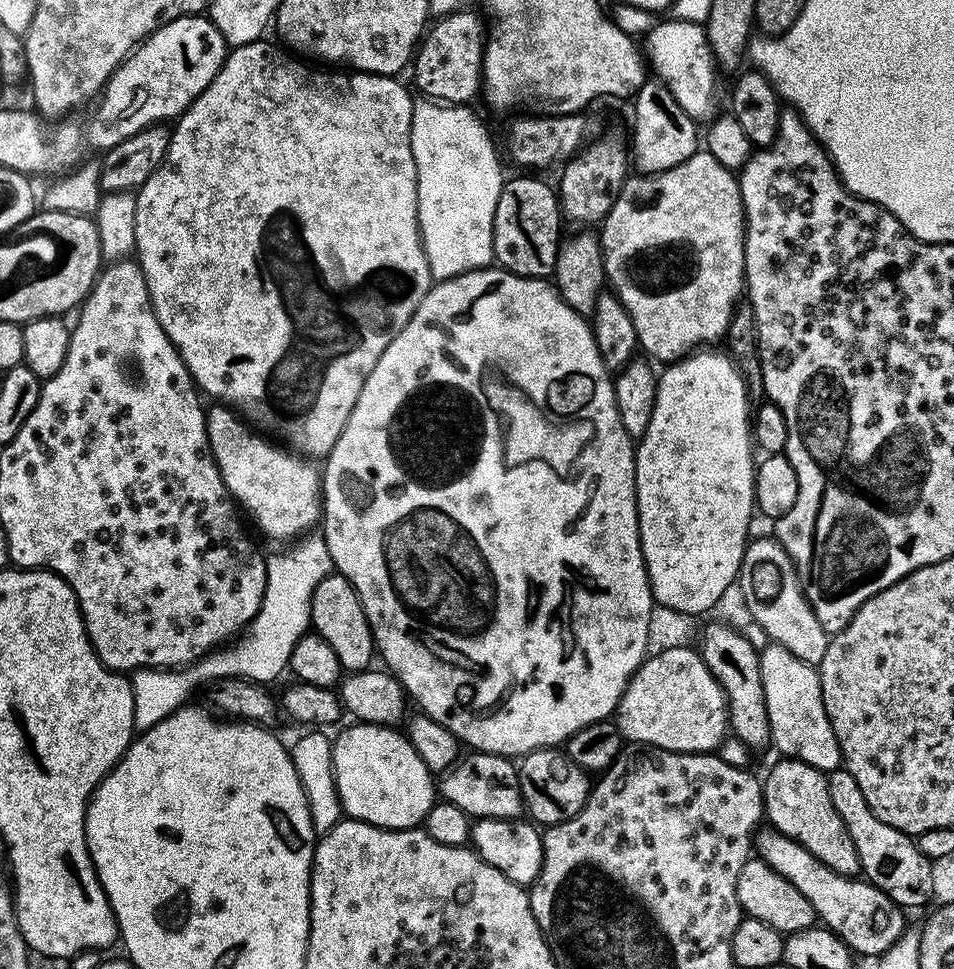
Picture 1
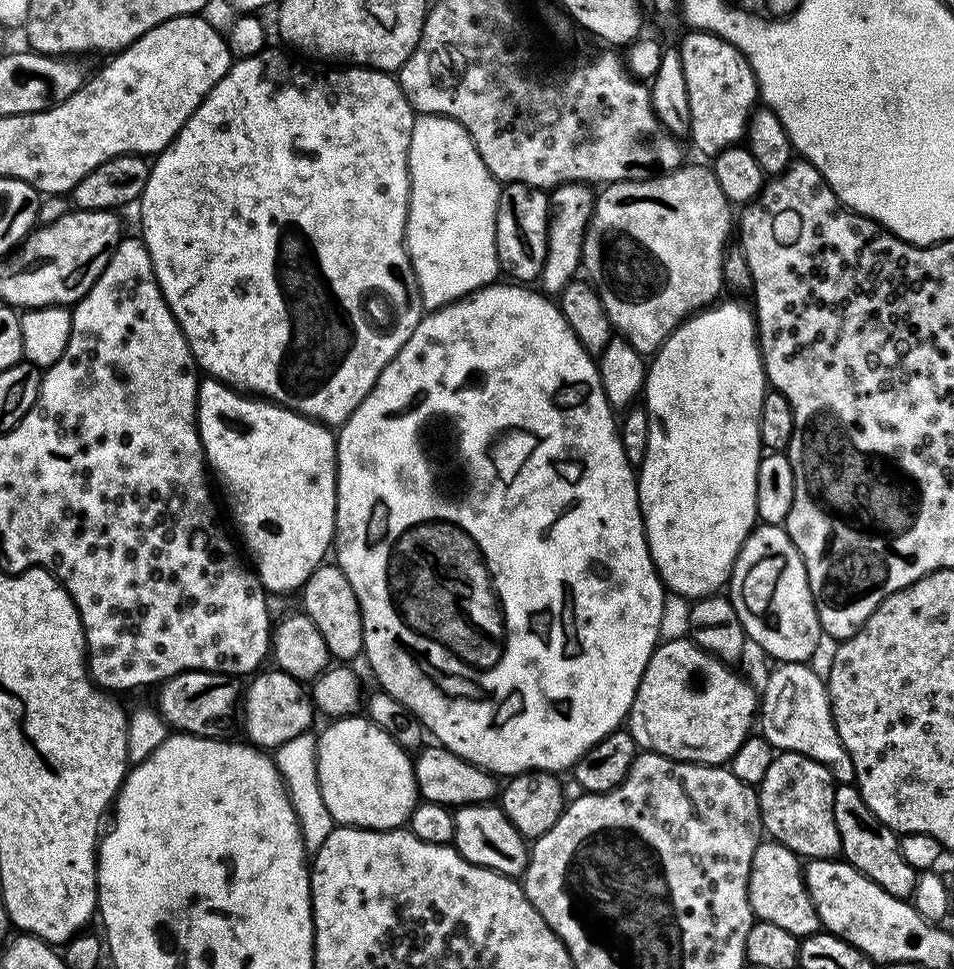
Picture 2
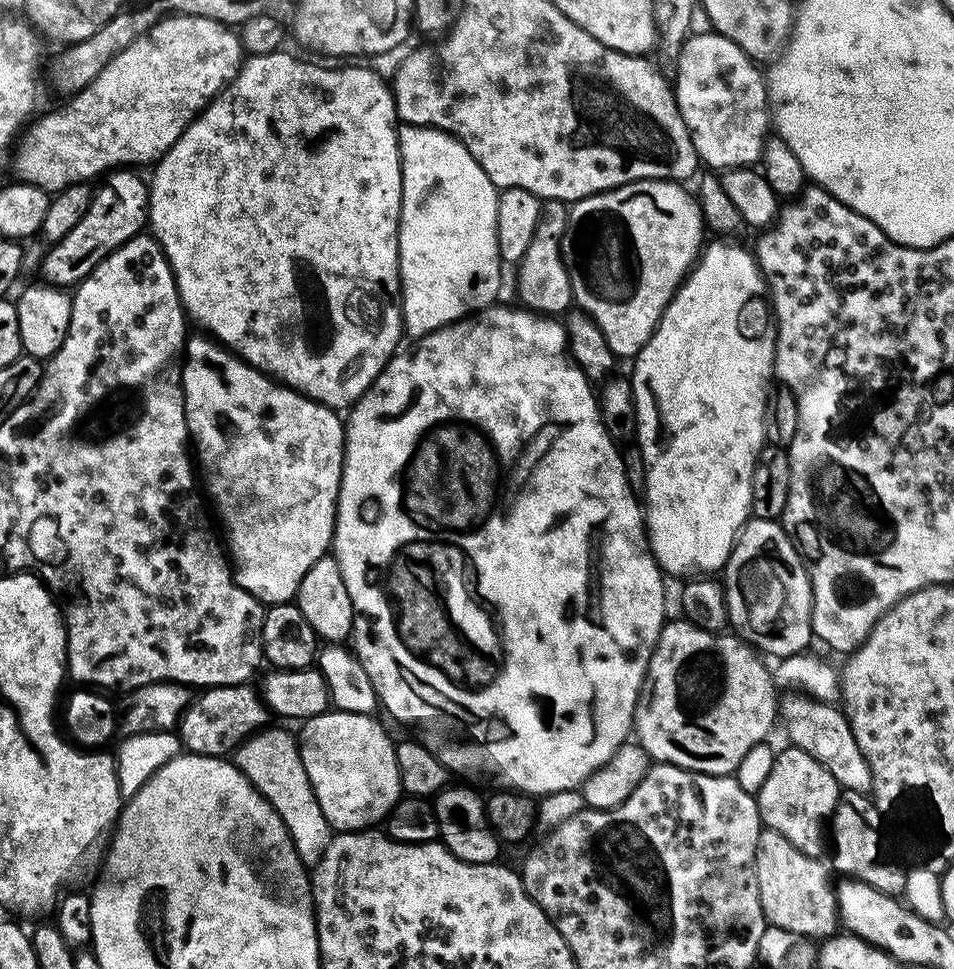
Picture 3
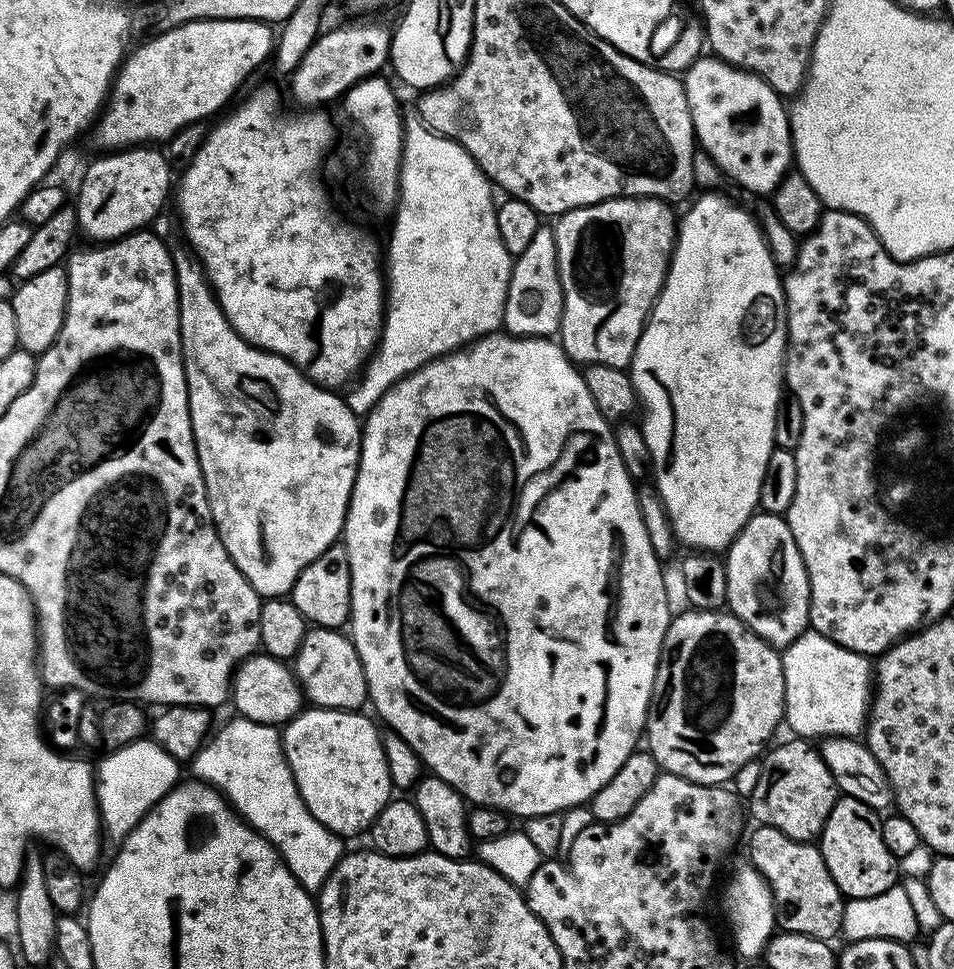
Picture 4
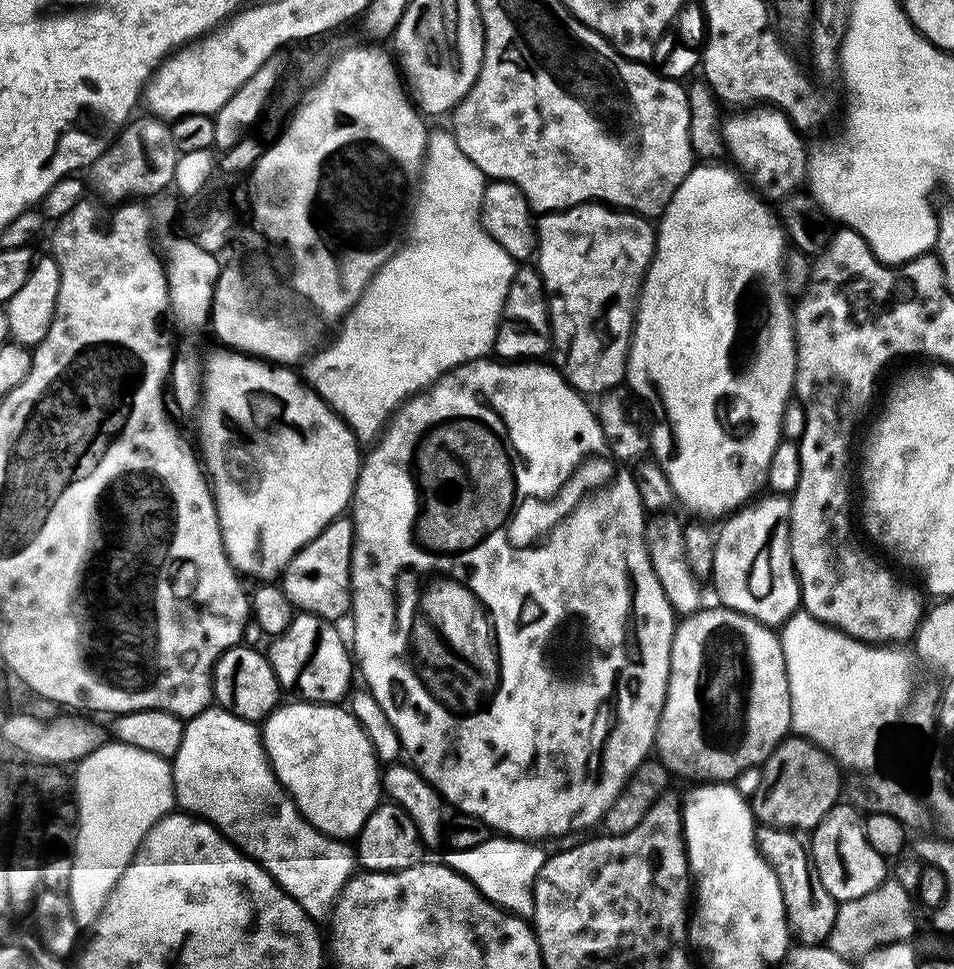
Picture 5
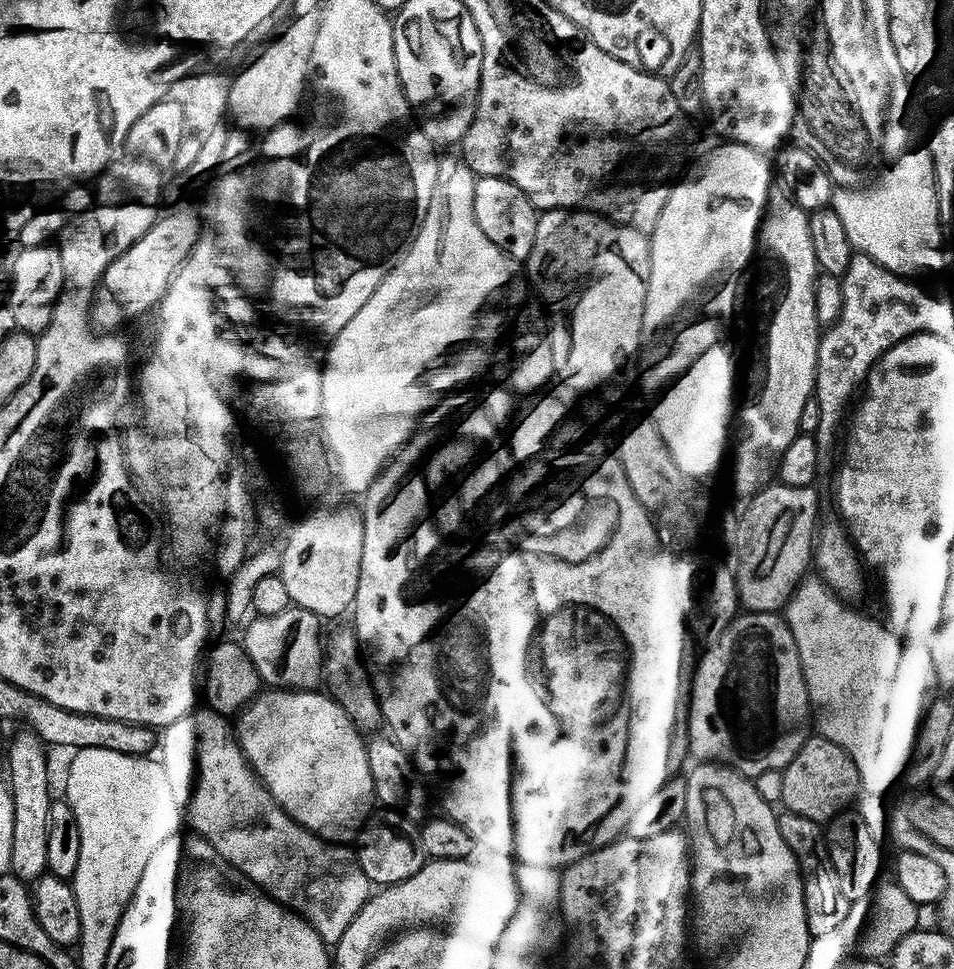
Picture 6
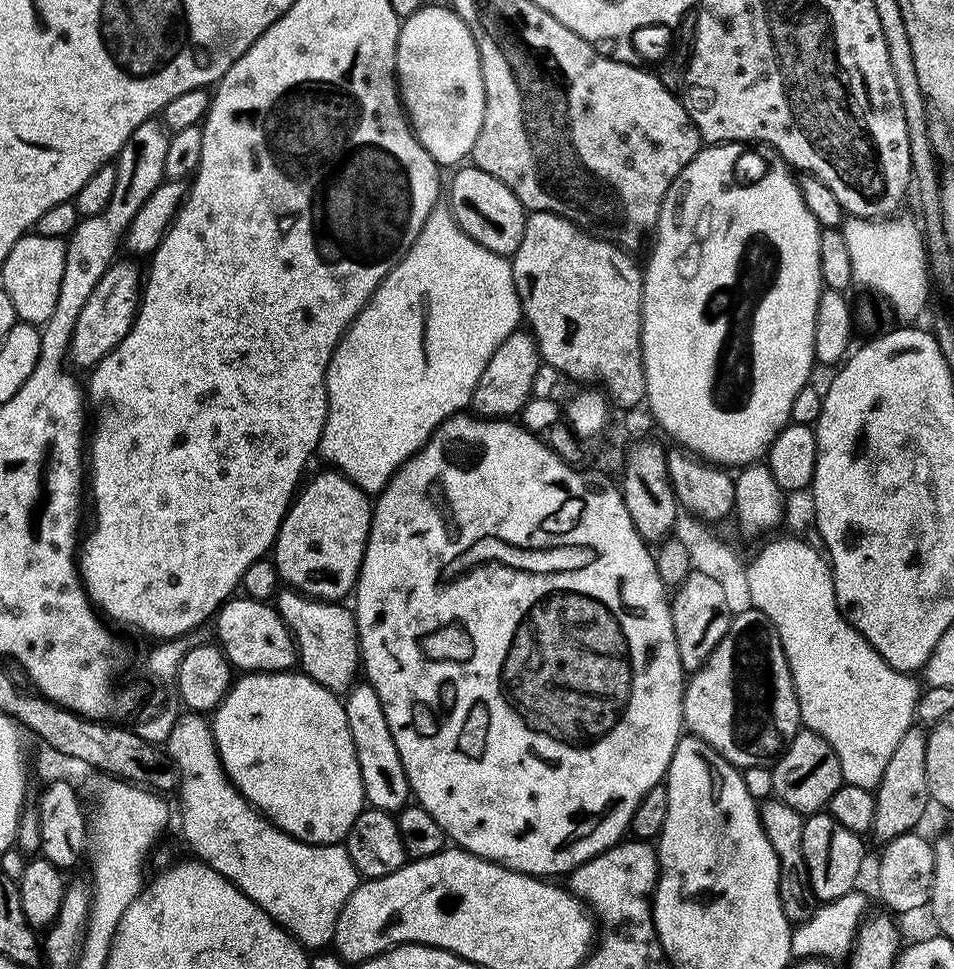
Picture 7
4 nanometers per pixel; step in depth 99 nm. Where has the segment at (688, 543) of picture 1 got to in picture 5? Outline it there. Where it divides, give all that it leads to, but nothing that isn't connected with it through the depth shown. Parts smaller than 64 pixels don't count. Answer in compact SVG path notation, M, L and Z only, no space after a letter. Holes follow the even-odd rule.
M704 162L693 167L692 173L684 179L682 186L678 186L671 202L664 207L659 217L658 227L655 229L656 255L652 257L652 265L648 267L648 275L644 277L640 303L636 310L636 327L628 349L626 373L627 387L637 397L657 396L660 399L660 421L650 428L651 455L664 471L664 477L670 482L673 497L679 503L681 500L690 511L697 512L700 515L697 517L700 518L727 517L745 507L761 491L759 488L765 487L770 470L770 458L774 458L774 450L782 439L780 434L782 410L793 395L796 383L794 304L785 291L785 229L781 225L780 228L776 225L771 210L767 208L769 205L731 167L723 168L722 165L724 164L720 162Z

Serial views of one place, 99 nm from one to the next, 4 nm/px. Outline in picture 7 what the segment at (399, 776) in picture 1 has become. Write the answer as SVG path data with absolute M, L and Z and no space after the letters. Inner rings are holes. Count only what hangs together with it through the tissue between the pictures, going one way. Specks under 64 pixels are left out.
M300 670L249 672L229 687L224 700L211 713L210 723L224 772L263 816L307 844L347 841L366 801L346 710L337 693L326 690Z

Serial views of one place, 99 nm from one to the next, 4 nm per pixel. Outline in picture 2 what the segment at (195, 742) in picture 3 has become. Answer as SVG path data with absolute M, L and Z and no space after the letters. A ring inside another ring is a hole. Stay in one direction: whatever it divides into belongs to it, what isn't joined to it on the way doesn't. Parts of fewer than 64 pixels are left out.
M277 668L259 671L242 694L243 736L250 744L262 750L274 750L282 742L288 742L299 734L309 731L316 718L315 705L311 695L301 681ZM304 688L304 689L303 689Z

